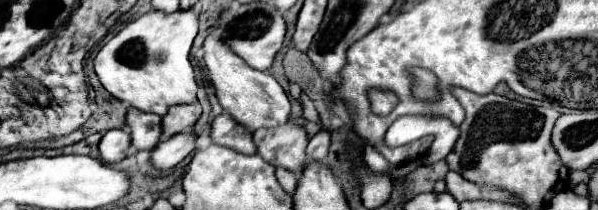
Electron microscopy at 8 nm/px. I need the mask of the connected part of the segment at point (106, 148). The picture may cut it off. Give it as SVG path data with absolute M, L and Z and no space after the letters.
M110 129L104 133L104 137L98 143L98 151L102 161L106 163L118 163L124 157L130 155L130 135L124 129Z

